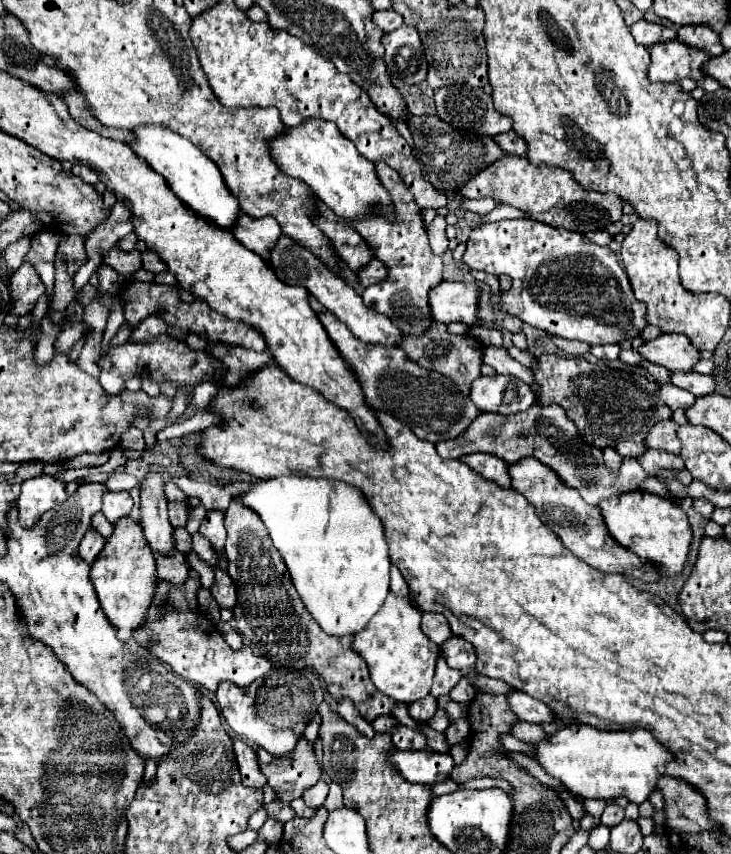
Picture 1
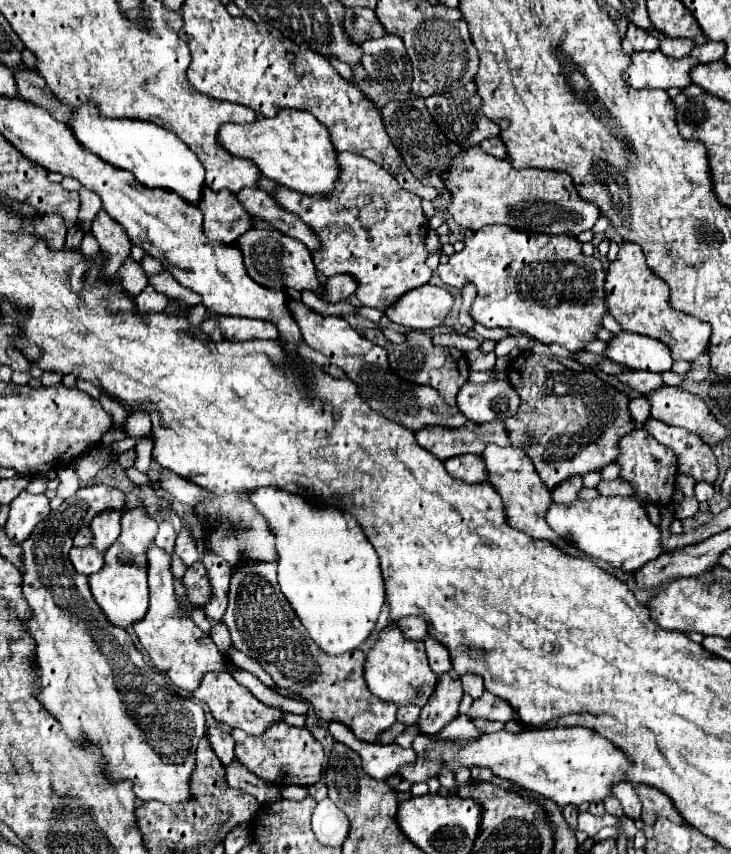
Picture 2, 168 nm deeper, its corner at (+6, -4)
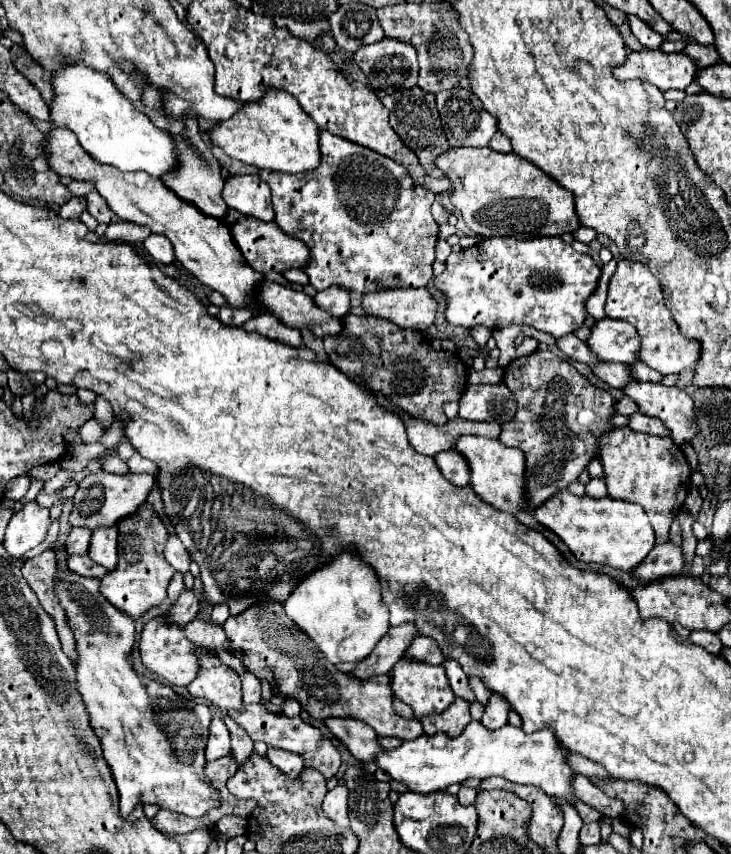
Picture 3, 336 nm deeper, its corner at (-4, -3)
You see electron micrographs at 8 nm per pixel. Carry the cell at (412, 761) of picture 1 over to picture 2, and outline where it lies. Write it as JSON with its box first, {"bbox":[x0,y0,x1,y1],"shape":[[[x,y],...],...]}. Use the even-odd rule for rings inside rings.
{"bbox":[329,721,417,781],"shape":[[[337,721],[329,723],[329,731],[335,741],[347,745],[349,749],[361,755],[363,771],[377,781],[387,781],[389,777],[397,777],[397,769],[401,765],[411,765],[413,761],[417,761],[417,753],[413,749],[403,749],[397,743],[391,743],[391,745],[365,743],[357,739],[351,733],[351,729],[345,729],[345,725]]]}

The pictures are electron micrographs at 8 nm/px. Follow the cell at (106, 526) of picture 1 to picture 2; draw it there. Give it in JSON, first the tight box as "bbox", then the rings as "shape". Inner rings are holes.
{"bbox":[73,527,93,547],"shape":[[[81,527],[81,529],[75,533],[73,545],[75,545],[75,547],[87,547],[87,545],[91,545],[91,541],[93,541],[93,535],[89,533],[89,527]]]}

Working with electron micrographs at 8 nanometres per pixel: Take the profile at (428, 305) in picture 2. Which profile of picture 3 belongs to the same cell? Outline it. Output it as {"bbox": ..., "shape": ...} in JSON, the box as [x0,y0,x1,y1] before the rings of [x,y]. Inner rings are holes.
{"bbox":[361,288,437,332],"shape":[[[399,288],[363,294],[361,306],[371,316],[419,332],[425,332],[433,324],[437,310],[437,302],[431,298],[427,288]]]}

